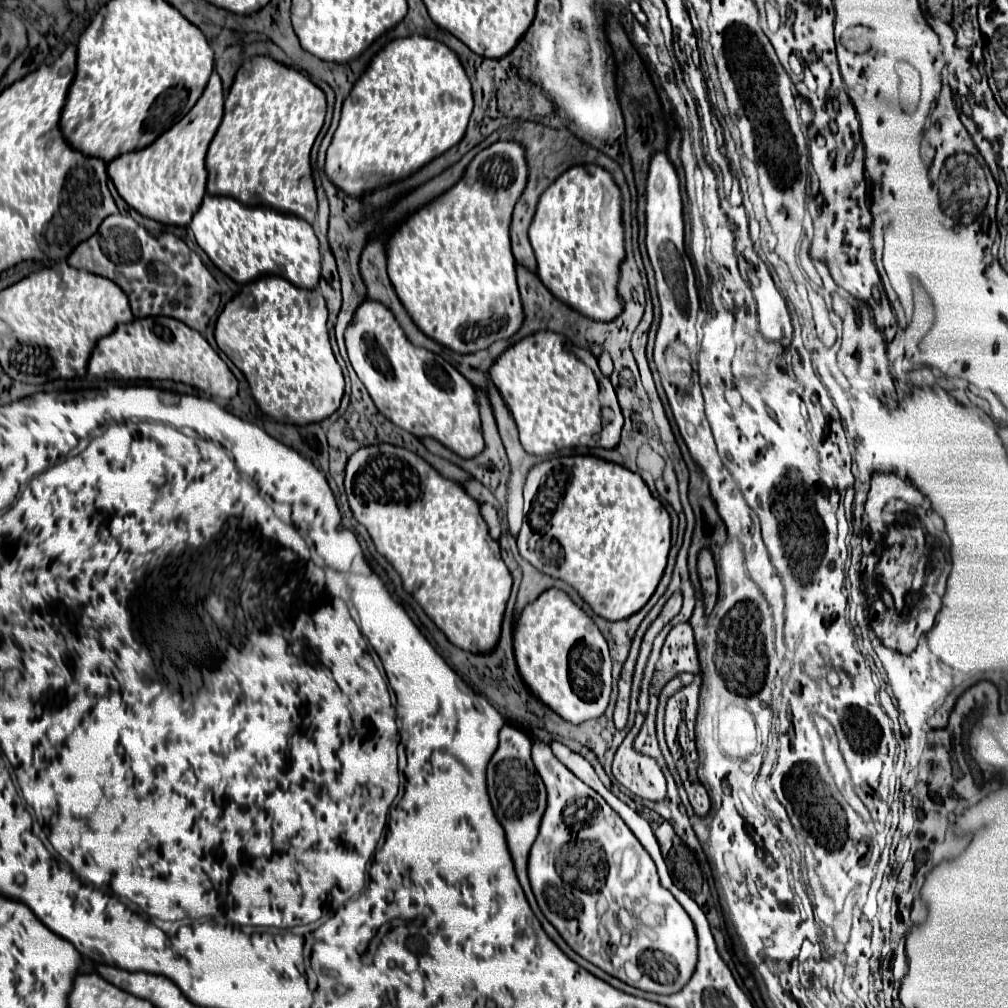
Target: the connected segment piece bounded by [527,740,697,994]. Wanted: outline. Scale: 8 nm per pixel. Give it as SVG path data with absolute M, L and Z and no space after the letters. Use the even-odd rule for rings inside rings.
M534 740L531 755L547 788L547 808L527 864L531 890L543 916L557 928L571 950L575 950L581 958L599 966L607 974L645 992L679 992L691 978L697 962L697 936L691 918L671 896L671 892L661 886L655 862L633 836L633 832L625 826L619 814L615 814L611 806L607 806L607 802L595 790L583 784L569 768L559 764L549 744ZM567 868L597 868L597 878L569 878L567 882ZM601 896L607 904L615 906L615 918L619 918L621 908L625 908L627 912L631 910L633 918L637 918L639 926L635 938L631 938L631 944L635 946L637 966L643 974L639 982L631 982L625 972L621 974L621 964L629 956L619 952L619 946L613 942L611 936L601 936L601 918L597 914Z

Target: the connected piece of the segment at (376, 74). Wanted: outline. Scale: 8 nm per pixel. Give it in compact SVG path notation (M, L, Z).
M425 36L397 38L375 54L361 78L355 82L351 94L345 98L339 126L327 150L325 172L335 186L355 198L379 186L405 180L463 138L471 110L471 84L451 48Z

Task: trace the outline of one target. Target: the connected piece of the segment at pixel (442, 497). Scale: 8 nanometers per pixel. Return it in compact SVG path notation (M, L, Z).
M373 444L373 446L367 446L367 448L359 448L347 462L347 468L345 468L345 492L347 492L347 498L349 498L349 506L357 518L359 524L363 524L369 532L369 536L373 538L375 546L377 546L377 552L383 554L387 558L387 562L399 572L401 580L403 580L403 588L407 592L413 594L413 598L417 600L417 604L427 612L427 616L447 634L449 642L463 648L463 650L469 650L469 652L489 652L497 640L499 640L499 632L501 632L501 620L503 620L503 612L505 612L505 606L507 606L507 600L509 600L509 592L511 592L511 574L507 570L507 566L503 564L501 560L501 552L499 552L499 542L495 542L491 536L489 536L489 530L487 530L487 524L481 516L481 508L479 508L479 502L471 500L471 496L467 496L467 492L463 492L463 486L453 482L453 480L447 480L443 478L433 466L429 466L429 462L425 462L421 456L417 456L415 452L407 450L407 448L401 448L401 446L393 446L393 444Z

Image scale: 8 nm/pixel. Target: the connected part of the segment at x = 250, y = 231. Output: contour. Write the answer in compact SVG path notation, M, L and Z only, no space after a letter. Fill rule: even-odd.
M207 194L193 214L191 230L211 262L239 284L253 282L259 276L281 276L297 288L309 290L319 282L319 240L311 224L299 216L277 212L267 206L245 206L231 196Z

